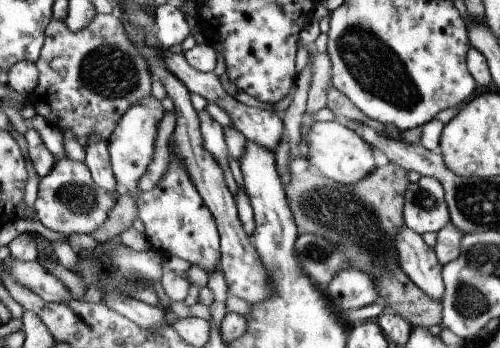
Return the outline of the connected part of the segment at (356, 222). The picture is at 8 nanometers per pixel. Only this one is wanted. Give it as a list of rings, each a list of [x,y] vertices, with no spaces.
[[[388,163],[353,185],[335,183],[327,176],[308,169],[286,185],[286,194],[302,233],[317,234],[337,244],[352,260],[347,267],[370,273],[379,286],[385,311],[397,312],[412,327],[434,327],[443,323],[441,301],[432,299],[402,270],[397,251],[397,235],[405,225],[405,194],[411,185],[408,173]]]

